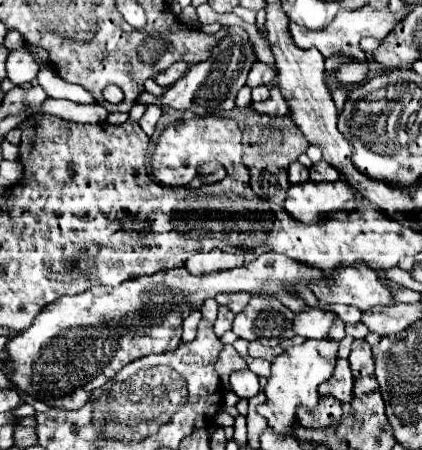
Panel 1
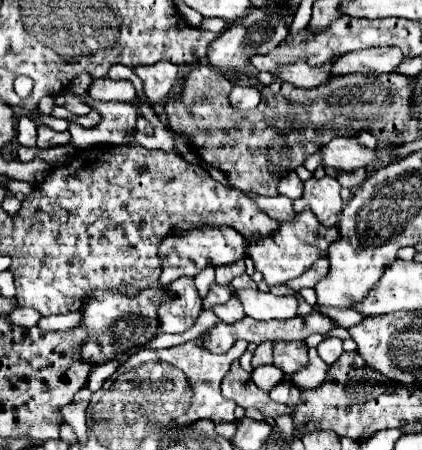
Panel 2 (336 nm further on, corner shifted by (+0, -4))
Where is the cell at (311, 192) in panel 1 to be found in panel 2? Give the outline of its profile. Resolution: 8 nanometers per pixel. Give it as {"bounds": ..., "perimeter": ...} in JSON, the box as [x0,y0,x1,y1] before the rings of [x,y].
{"bounds":[295,176,343,226],"perimeter":[[[323,176],[321,180],[311,178],[305,182],[303,196],[295,200],[295,210],[301,212],[303,208],[311,208],[311,212],[317,216],[317,220],[323,222],[323,226],[335,226],[343,210],[339,190],[341,184],[331,176]]]}

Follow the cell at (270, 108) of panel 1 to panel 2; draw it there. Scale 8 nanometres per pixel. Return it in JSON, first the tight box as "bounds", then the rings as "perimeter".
{"bounds":[331,48,403,76],"perimeter":[[[369,48],[369,50],[357,50],[347,52],[339,56],[331,64],[331,76],[347,76],[347,74],[387,74],[393,72],[399,62],[403,60],[403,54],[397,52],[397,48]]]}

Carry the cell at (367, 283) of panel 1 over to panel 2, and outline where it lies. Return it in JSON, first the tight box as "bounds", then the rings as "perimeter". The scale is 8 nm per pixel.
{"bounds":[251,210,341,284],"perimeter":[[[303,210],[301,214],[295,214],[293,220],[279,222],[279,230],[271,238],[263,238],[257,244],[251,244],[251,260],[255,264],[255,270],[259,270],[265,278],[265,282],[271,284],[285,284],[301,274],[305,274],[319,258],[327,254],[327,248],[333,240],[339,240],[341,232],[337,226],[323,226],[311,210]]]}

